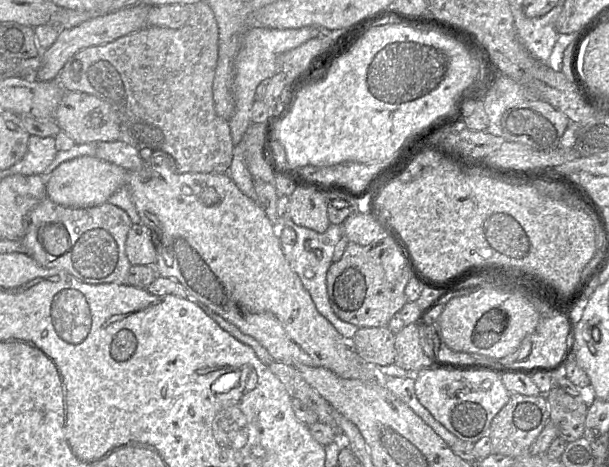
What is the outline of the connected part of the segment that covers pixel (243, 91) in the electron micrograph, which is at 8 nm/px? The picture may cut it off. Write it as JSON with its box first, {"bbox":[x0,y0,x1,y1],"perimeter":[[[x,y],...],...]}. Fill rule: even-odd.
{"bbox":[228,27,320,147],"perimeter":[[[304,27],[296,29],[250,28],[243,39],[242,46],[234,62],[232,91],[235,111],[228,121],[234,147],[240,143],[247,128],[252,124],[251,108],[255,101],[255,91],[259,83],[269,80],[279,71],[279,56],[299,47],[320,33],[319,28]]]}

